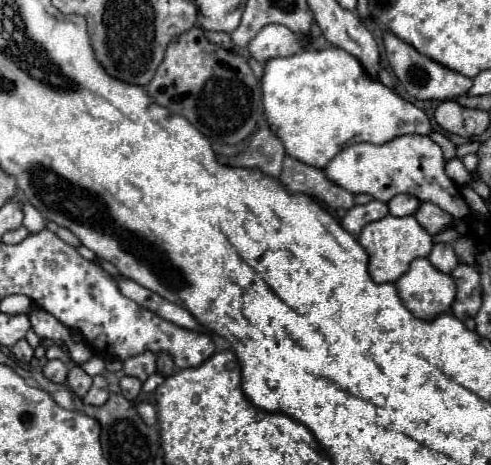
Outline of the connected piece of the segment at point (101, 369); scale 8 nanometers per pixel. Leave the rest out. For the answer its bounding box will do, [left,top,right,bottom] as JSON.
[81,357,105,375]

